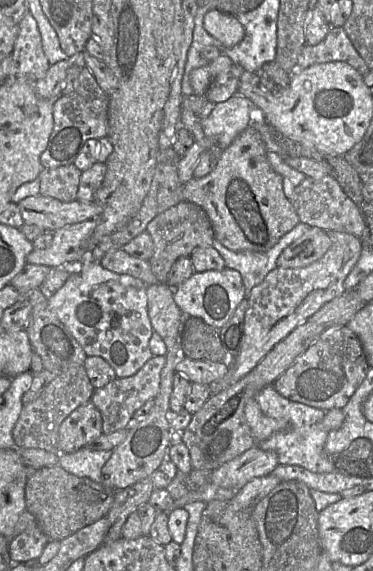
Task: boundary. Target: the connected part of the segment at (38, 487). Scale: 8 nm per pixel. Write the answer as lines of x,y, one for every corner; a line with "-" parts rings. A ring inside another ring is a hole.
59,465
30,471
25,487
26,510
35,517
39,529
50,541
61,541
106,517
114,495
115,491
103,483
77,477

